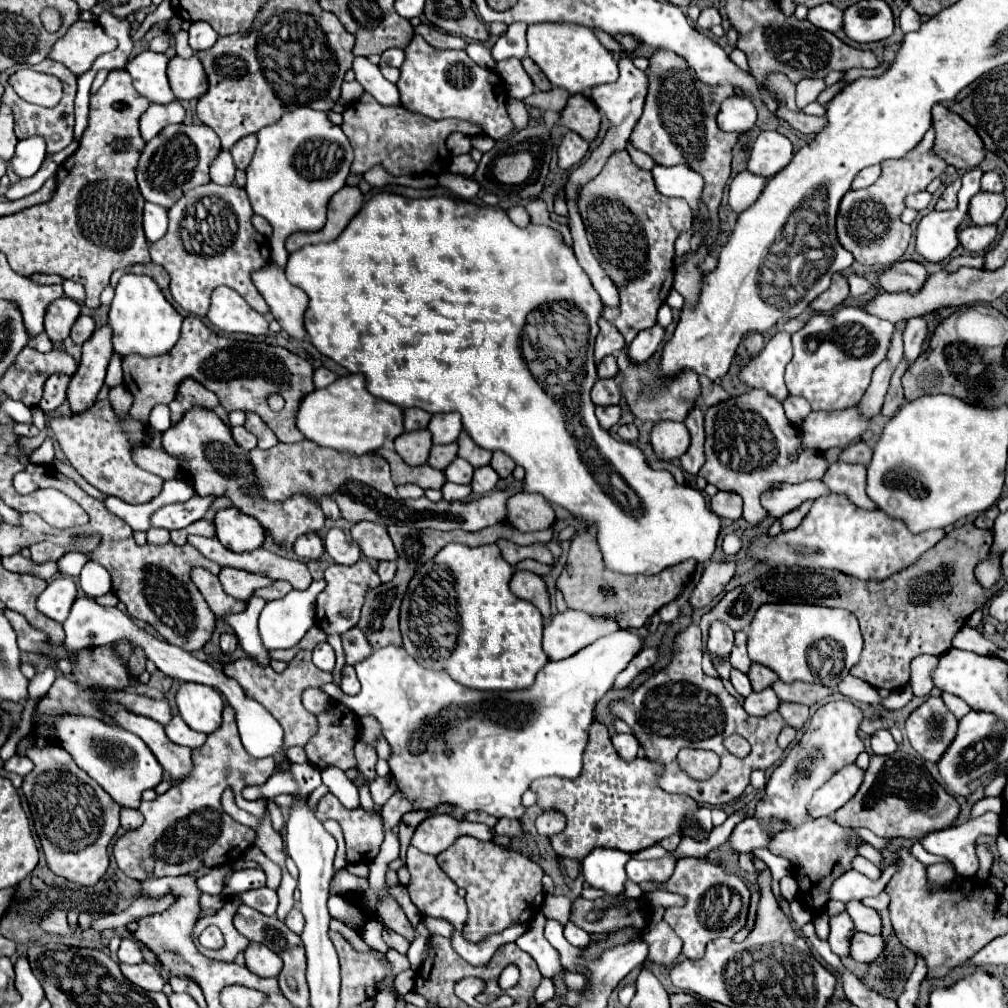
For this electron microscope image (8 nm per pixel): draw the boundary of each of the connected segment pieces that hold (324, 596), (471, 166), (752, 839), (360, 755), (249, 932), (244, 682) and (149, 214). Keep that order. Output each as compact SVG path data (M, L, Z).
M359 561L355 565L329 565L325 569L325 589L317 595L317 625L327 633L327 641L329 645L335 649L337 653L337 667L333 671L333 679L335 683L339 683L339 673L341 673L341 667L345 665L345 655L343 655L343 649L341 649L341 635L355 627L355 623L359 621L359 611L361 611L361 605L363 605L363 597L367 593L367 589L371 587L377 587L381 583L375 567L367 561Z
M457 155L457 157L453 157L449 169L455 175L467 175L467 177L471 177L475 173L475 169L477 169L477 163L469 155Z
M749 817L735 825L729 843L735 853L753 853L757 847L767 847L769 839L771 833L767 833L767 829L763 829L755 817Z
M355 743L355 759L357 759L357 769L361 775L365 775L369 781L377 777L375 773L375 763L377 763L377 753L373 747L365 743Z
M241 905L235 913L235 929L253 943L263 943L273 949L283 959L283 971L279 979L297 979L297 983L305 985L305 949L301 937L287 929L283 921L277 917L267 917L253 907Z
M299 651L283 673L273 671L271 665L259 665L253 657L241 657L241 659L225 665L225 675L239 681L239 685L243 687L247 697L259 701L283 725L283 729L285 729L285 739L283 739L283 749L281 749L283 755L287 749L291 749L295 745L305 747L309 743L309 739L315 735L317 717L311 715L303 707L301 693L309 687L323 687L323 685L331 683L331 673L325 673L313 665L311 651Z
M145 203L143 231L149 243L159 241L167 233L167 209L153 203Z

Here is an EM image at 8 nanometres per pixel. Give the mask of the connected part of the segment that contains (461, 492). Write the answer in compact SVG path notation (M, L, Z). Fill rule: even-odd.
M445 483L443 489L443 499L445 501L465 501L471 495L471 485L455 485L455 483Z

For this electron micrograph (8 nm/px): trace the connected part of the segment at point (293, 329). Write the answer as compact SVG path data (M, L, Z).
M273 263L267 269L255 271L253 283L259 289L259 293L265 297L281 329L287 331L291 339L303 341L307 337L305 311L309 305L309 297L305 295L305 291L291 285L285 279L285 273L277 269Z

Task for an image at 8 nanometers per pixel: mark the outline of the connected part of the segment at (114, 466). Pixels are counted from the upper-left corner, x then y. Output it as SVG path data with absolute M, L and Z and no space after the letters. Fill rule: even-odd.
M95 401L83 413L69 413L65 417L53 417L51 413L45 413L45 417L49 417L49 429L59 441L69 463L87 483L97 487L101 493L115 495L127 503L147 503L161 491L163 479L141 471L131 461L131 447L135 441L143 443L145 427L131 417L125 417L125 421L119 425L107 401Z

